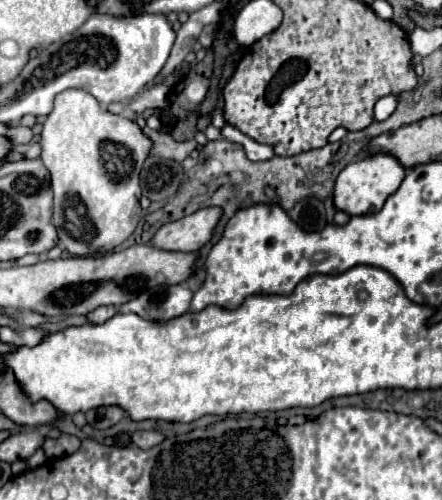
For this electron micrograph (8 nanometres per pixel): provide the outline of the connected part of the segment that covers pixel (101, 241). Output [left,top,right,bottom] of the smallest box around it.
[41,90,151,256]

